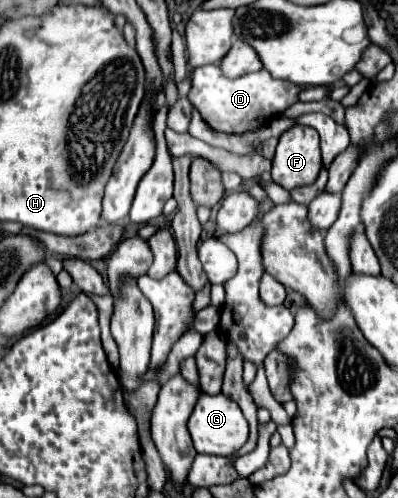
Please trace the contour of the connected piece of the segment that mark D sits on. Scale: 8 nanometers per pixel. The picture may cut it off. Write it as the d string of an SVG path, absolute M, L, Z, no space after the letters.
M203 65L191 73L191 91L187 97L211 129L223 133L245 133L259 129L271 117L283 113L297 101L297 95L299 87L295 83L273 79L267 69L227 79L223 71L219 71L219 65Z

